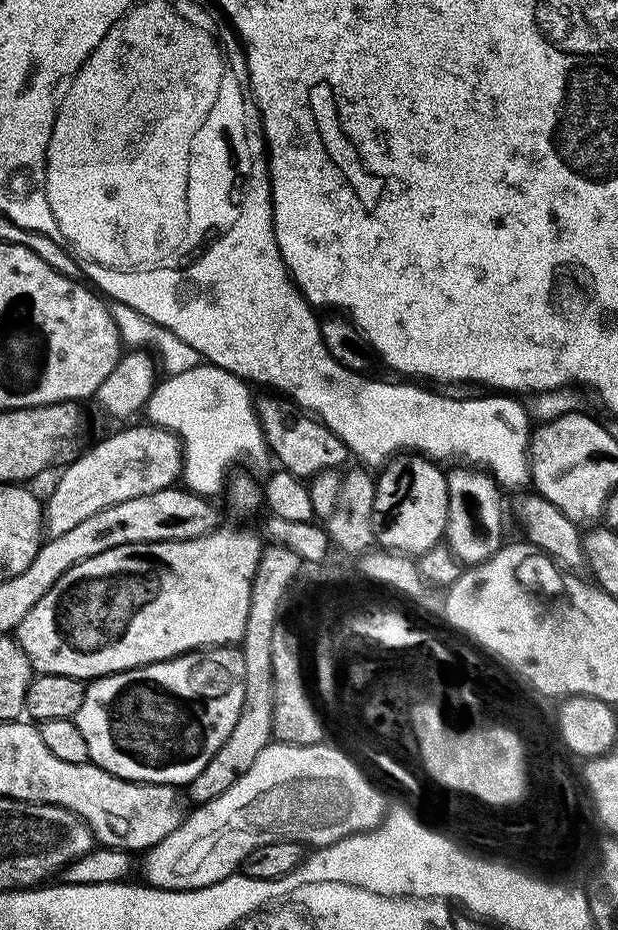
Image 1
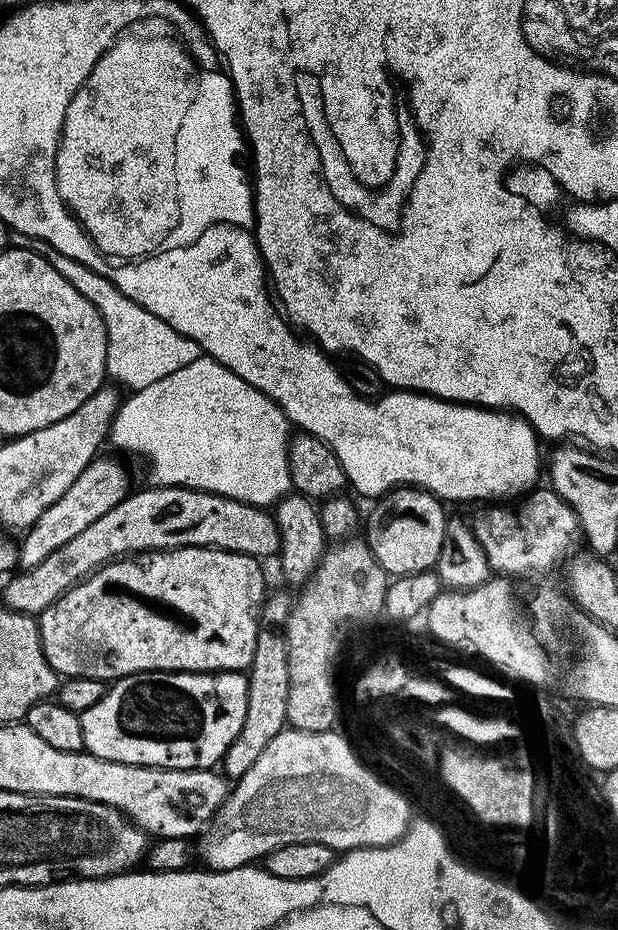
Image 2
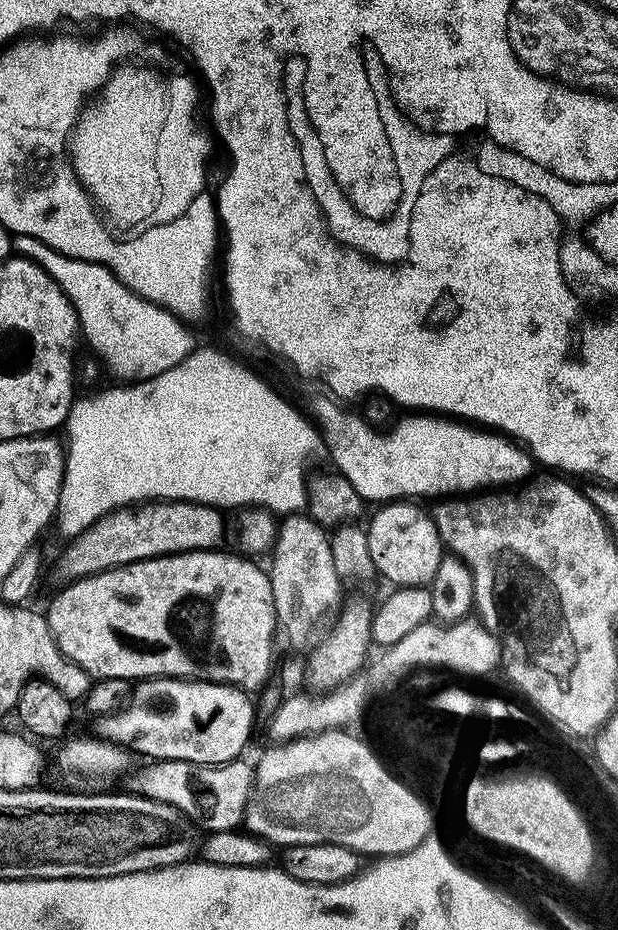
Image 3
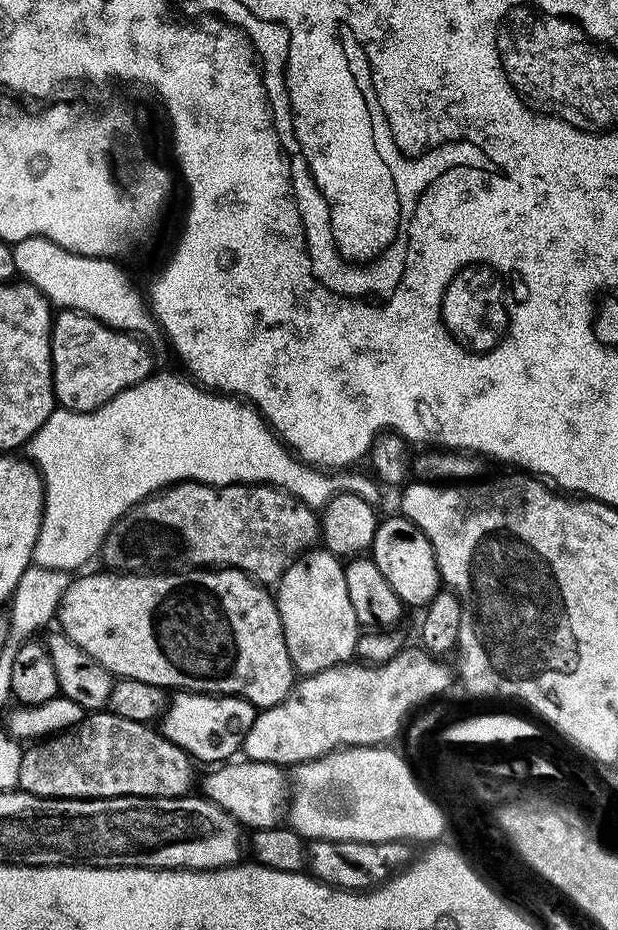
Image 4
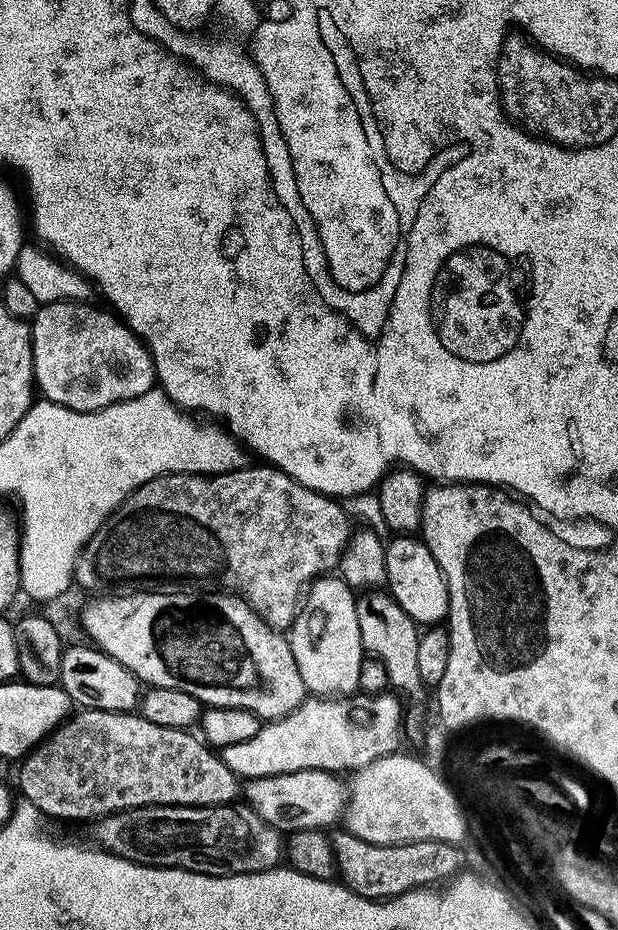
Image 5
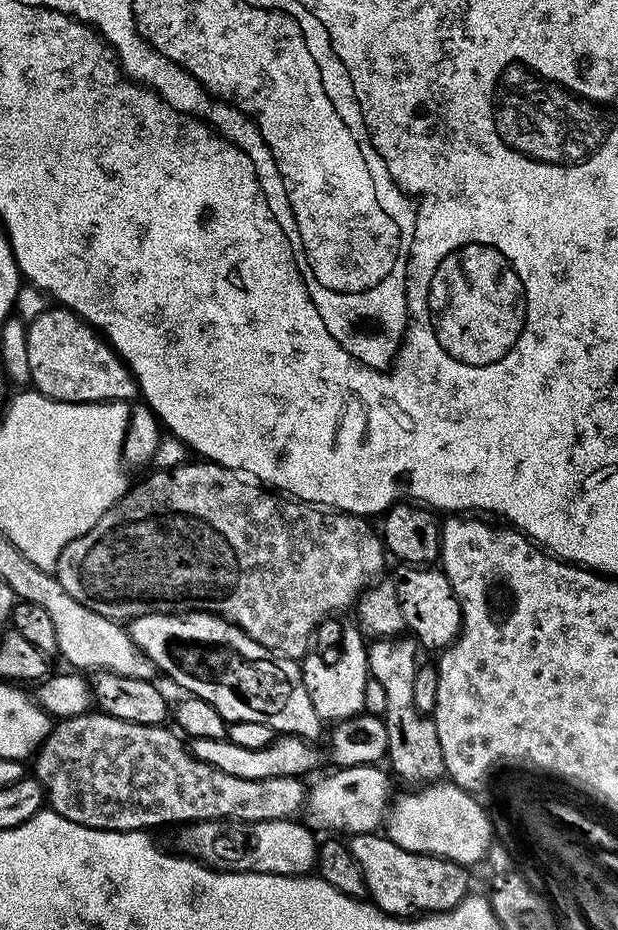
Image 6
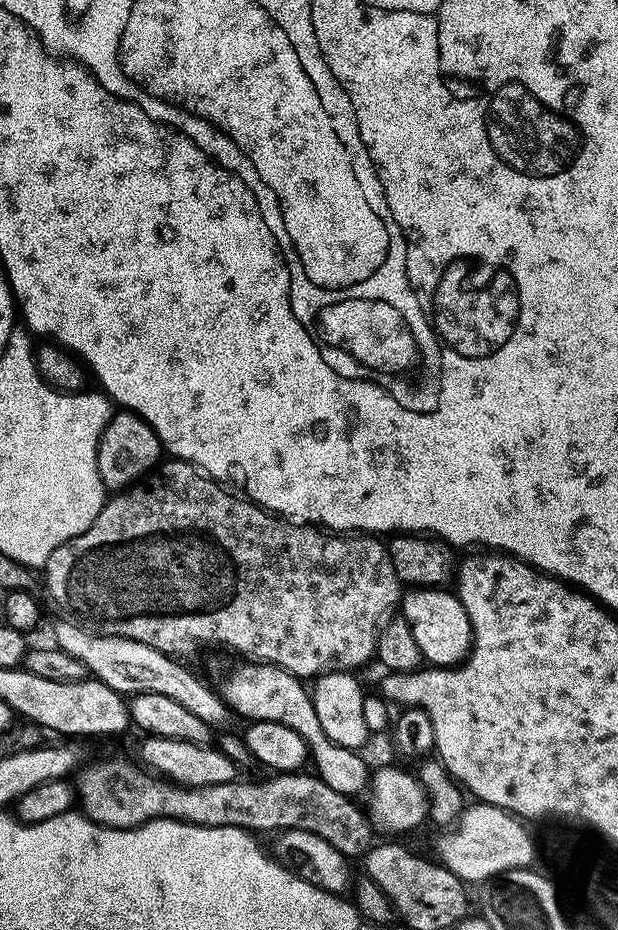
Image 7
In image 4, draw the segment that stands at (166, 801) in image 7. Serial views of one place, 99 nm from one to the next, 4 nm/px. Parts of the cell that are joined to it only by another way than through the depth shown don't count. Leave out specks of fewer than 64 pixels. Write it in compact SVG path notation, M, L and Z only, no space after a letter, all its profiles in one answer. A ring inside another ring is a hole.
M107 710L93 711L75 728L55 733L31 748L34 749L22 753L18 788L36 797L50 797L51 800L104 800L106 797L124 796L176 797L187 795L196 780L197 765L188 752L175 746L155 727L122 718Z

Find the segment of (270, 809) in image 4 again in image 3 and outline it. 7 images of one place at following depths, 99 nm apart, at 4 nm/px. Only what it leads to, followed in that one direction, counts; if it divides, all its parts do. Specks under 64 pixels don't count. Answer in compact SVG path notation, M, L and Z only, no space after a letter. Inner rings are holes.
M237 758L225 764L195 764L185 760L157 760L149 763L149 768L144 768L132 780L131 791L158 802L166 802L182 814L186 814L195 827L205 833L230 831L239 829L244 823L244 811L248 805L248 799L252 797L252 785L254 783L254 768L247 764L244 758Z

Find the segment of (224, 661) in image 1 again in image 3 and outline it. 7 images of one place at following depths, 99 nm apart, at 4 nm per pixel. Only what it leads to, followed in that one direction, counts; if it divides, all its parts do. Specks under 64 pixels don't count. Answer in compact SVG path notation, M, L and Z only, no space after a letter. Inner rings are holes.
M157 676L139 681L133 687L131 700L125 707L108 715L101 715L95 721L97 722L97 730L95 729L95 731L105 740L116 741L117 744L127 746L133 753L139 754L141 752L144 756L152 756L148 758L151 758L153 761L185 760L186 762L194 762L195 764L225 764L226 762L237 759L243 753L240 751L247 746L248 739L252 736L252 719L255 716L258 716L258 712L254 707L253 697L245 692L243 688L233 688L231 684L211 684L209 680L178 680L174 676Z

